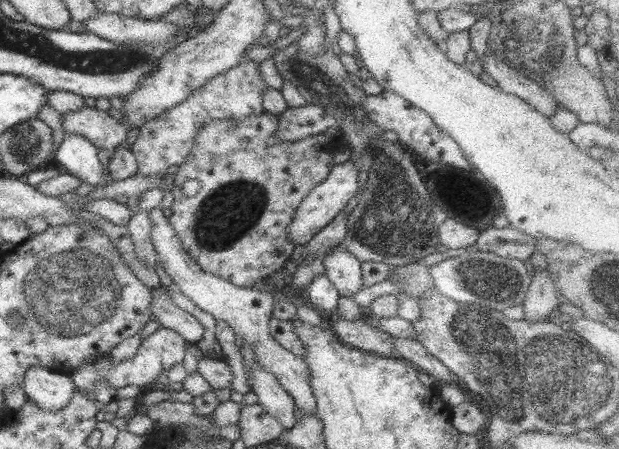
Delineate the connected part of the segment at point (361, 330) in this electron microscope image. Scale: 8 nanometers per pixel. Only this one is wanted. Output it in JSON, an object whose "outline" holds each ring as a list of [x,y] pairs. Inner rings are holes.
{"outline":[[[337,319],[331,330],[335,332],[337,339],[347,346],[375,355],[397,357],[389,336],[373,328],[363,319],[355,321]]]}

